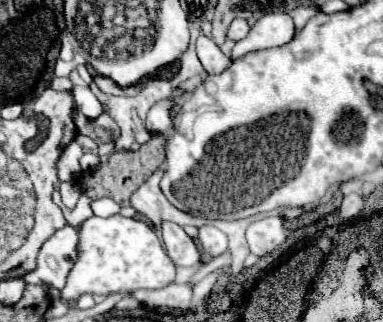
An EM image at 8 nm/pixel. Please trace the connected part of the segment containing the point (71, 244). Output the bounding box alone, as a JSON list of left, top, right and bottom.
[24,224,78,290]

